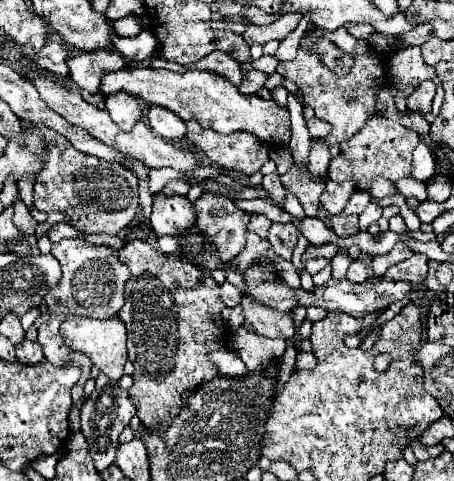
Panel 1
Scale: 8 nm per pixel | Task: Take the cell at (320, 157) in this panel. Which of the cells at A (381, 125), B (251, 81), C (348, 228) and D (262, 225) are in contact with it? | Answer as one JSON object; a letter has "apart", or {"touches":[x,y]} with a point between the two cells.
{"A":{"touches":[327,168]},"B":"apart","C":"apart","D":"apart"}

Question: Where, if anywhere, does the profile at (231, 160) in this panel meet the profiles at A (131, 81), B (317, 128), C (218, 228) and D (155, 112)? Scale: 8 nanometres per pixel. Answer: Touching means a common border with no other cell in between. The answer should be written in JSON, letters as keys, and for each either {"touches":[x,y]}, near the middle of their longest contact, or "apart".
{"A":{"touches":[229,133]},"B":"apart","C":"apart","D":{"touches":[186,130]}}

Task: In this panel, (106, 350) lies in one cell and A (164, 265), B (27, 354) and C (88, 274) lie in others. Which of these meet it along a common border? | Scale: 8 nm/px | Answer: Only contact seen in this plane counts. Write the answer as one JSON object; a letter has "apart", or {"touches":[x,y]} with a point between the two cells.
{"A":{"touches":[126,335]},"B":"apart","C":{"touches":[87,317]}}

